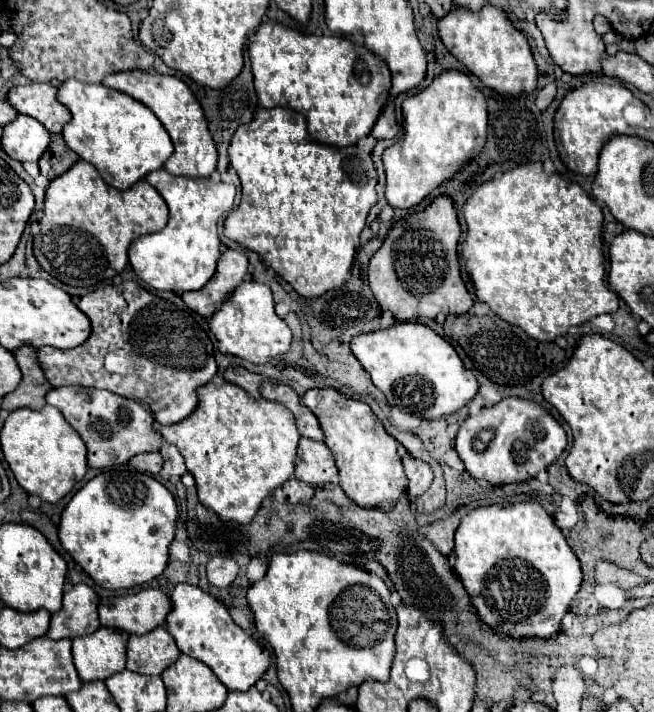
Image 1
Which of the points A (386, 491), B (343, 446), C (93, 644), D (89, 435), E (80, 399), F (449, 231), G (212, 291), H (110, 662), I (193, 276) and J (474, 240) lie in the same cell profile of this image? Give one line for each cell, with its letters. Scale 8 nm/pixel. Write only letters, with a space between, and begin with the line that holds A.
A B
C H
D E
F
G
I
J

